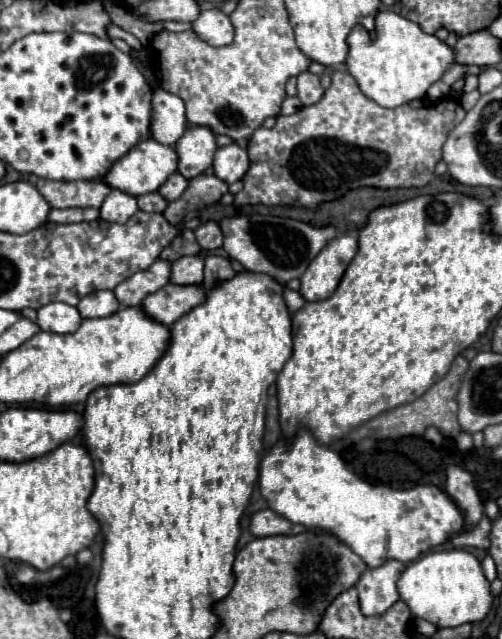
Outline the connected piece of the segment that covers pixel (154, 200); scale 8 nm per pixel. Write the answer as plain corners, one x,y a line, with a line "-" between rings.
151,192
151,194
137,196
137,206
143,212
163,212
167,206
167,200
163,200
159,192

